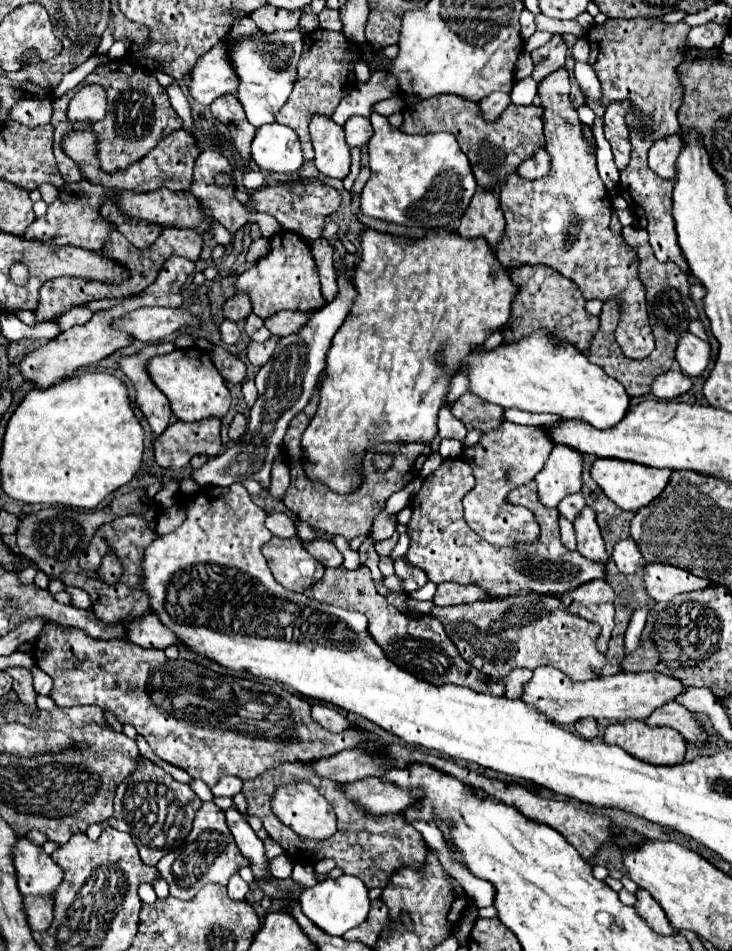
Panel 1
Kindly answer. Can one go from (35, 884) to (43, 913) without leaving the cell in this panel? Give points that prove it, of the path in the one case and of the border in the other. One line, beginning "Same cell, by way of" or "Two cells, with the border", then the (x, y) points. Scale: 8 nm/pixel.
Two cells, with the border (24, 896), (32, 895), (39, 897), (54, 897)

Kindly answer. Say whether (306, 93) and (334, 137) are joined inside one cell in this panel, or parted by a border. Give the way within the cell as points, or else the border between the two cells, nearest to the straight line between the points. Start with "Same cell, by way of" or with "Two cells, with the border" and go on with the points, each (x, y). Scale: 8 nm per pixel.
Two cells, with the border (314, 161), (315, 150), (309, 135), (310, 122), (312, 121), (312, 118), (315, 115), (331, 117)

